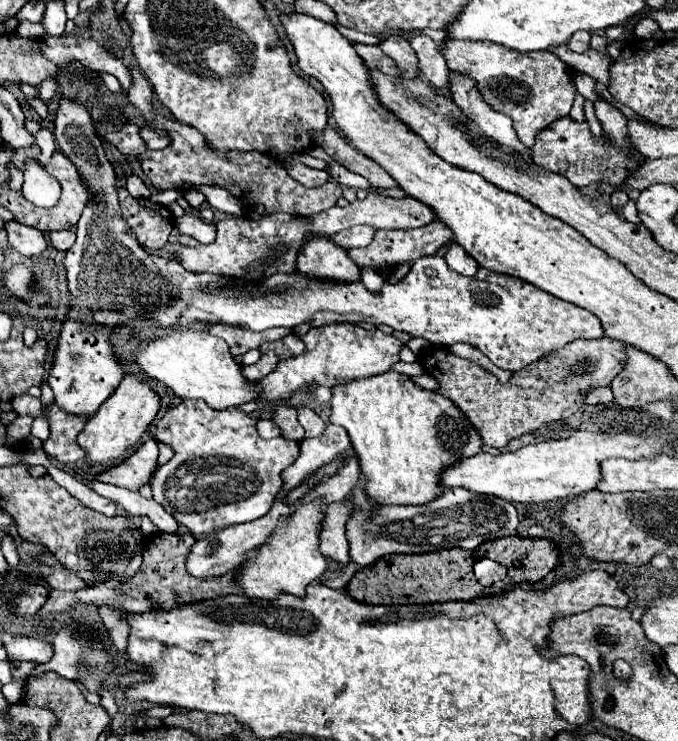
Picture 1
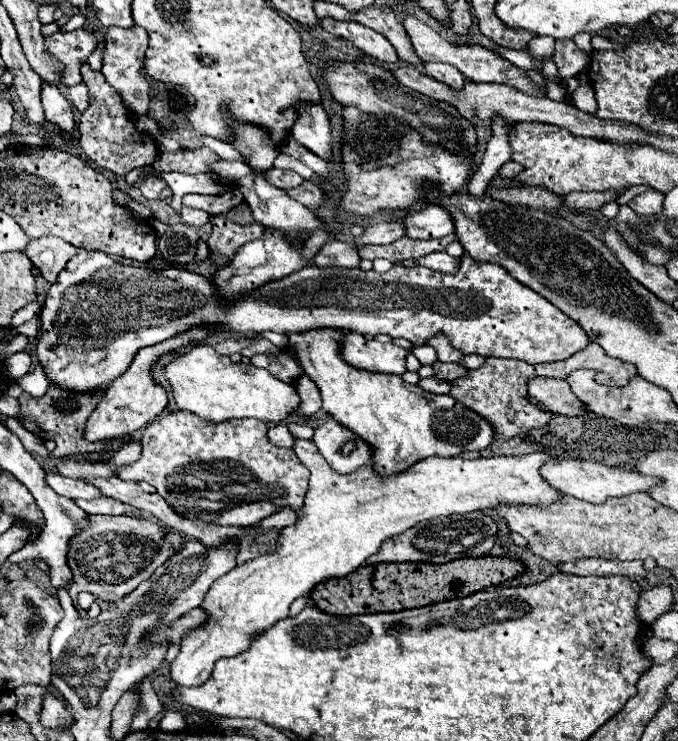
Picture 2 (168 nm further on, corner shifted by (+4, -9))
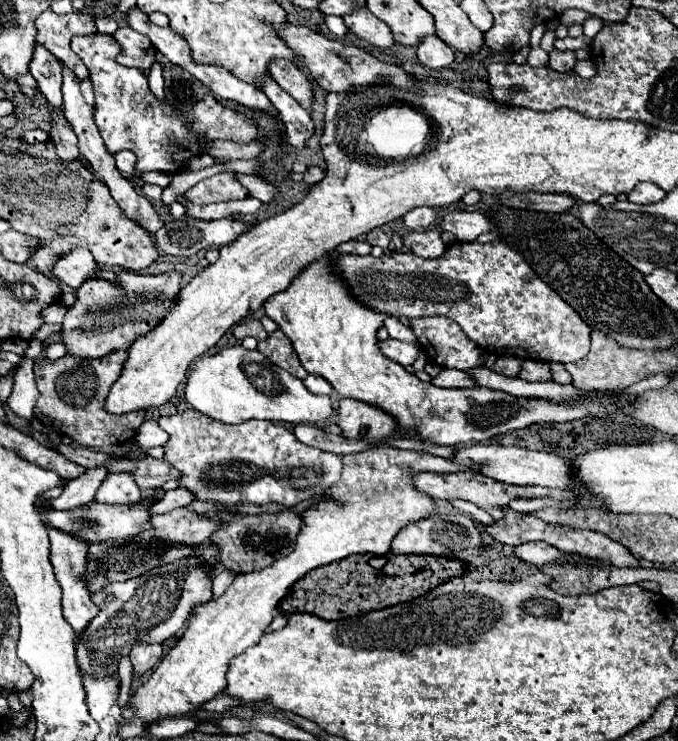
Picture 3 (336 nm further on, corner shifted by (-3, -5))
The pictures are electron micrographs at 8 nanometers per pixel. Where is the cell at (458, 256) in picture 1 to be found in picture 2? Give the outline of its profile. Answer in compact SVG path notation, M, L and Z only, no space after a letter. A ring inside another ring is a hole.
M432 252L422 258L414 258L414 262L418 266L426 266L426 268L432 268L438 272L456 272L458 270L458 258L448 256L446 252Z

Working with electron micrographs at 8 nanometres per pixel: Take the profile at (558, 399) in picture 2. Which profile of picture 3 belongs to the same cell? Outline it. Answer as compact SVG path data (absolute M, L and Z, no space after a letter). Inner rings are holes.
M525 360L519 376L527 382L549 382L549 380L553 380L549 364L537 362L537 360Z

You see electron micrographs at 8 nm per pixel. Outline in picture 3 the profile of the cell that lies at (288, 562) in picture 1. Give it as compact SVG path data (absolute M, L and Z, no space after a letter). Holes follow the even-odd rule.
M391 446L343 456L343 472L337 484L329 486L321 500L303 510L303 528L297 536L295 550L263 570L237 574L225 594L193 606L189 628L175 648L163 656L149 680L137 688L127 702L131 710L127 710L125 716L137 716L149 724L163 716L193 712L203 702L219 696L227 684L225 672L229 660L261 640L281 600L293 590L293 582L323 564L343 560L351 554L385 556L393 538L403 528L427 518L437 508L429 494L417 490L413 478L423 472L449 474L463 470L477 472L479 466L461 466L423 450L399 450Z

